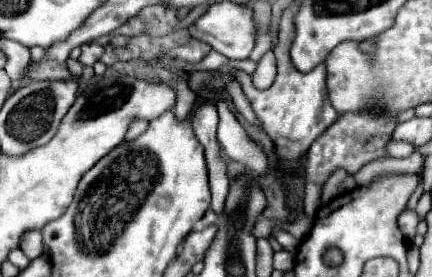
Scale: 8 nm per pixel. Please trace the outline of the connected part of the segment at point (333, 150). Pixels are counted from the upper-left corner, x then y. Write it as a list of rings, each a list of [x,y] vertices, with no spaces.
[[[342,114],[328,132],[324,132],[308,150],[308,164],[305,166],[305,198],[303,212],[314,217],[321,207],[320,194],[324,182],[336,168],[344,168],[348,174],[358,172],[364,164],[374,158],[386,156],[386,142],[392,136],[396,126],[394,120],[380,120],[380,116],[356,116],[356,114]]]

